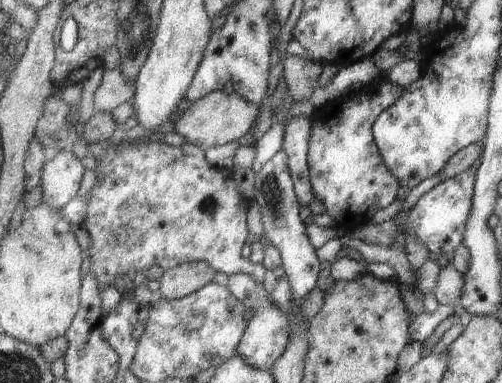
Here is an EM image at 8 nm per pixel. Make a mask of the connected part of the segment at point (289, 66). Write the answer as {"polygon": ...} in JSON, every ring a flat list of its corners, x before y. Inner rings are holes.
{"polygon":[[294,54,283,59,283,77,289,87,289,93,296,103,310,101,312,93,319,87,323,65]]}

